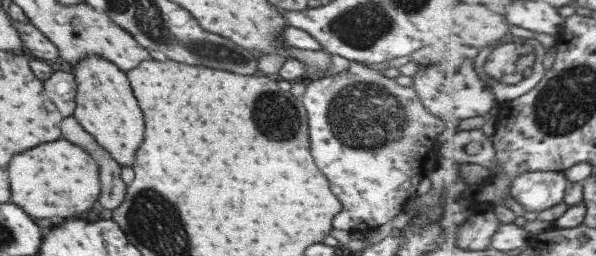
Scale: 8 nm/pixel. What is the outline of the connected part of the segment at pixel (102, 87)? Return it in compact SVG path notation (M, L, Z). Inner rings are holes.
M91 55L73 63L71 73L75 77L77 122L120 164L133 166L135 152L143 140L143 114L131 92L125 72L99 55Z

